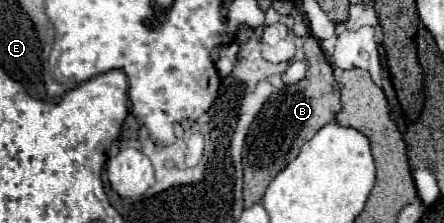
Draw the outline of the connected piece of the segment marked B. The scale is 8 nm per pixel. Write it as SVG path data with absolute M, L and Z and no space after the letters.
M308 35L304 37L304 53L308 61L308 71L302 81L292 87L284 87L282 91L272 95L254 123L250 125L246 143L244 143L244 205L250 207L260 203L268 183L288 165L288 155L298 155L300 147L324 125L332 123L340 111L340 89L336 87L332 67L326 61L318 41Z

